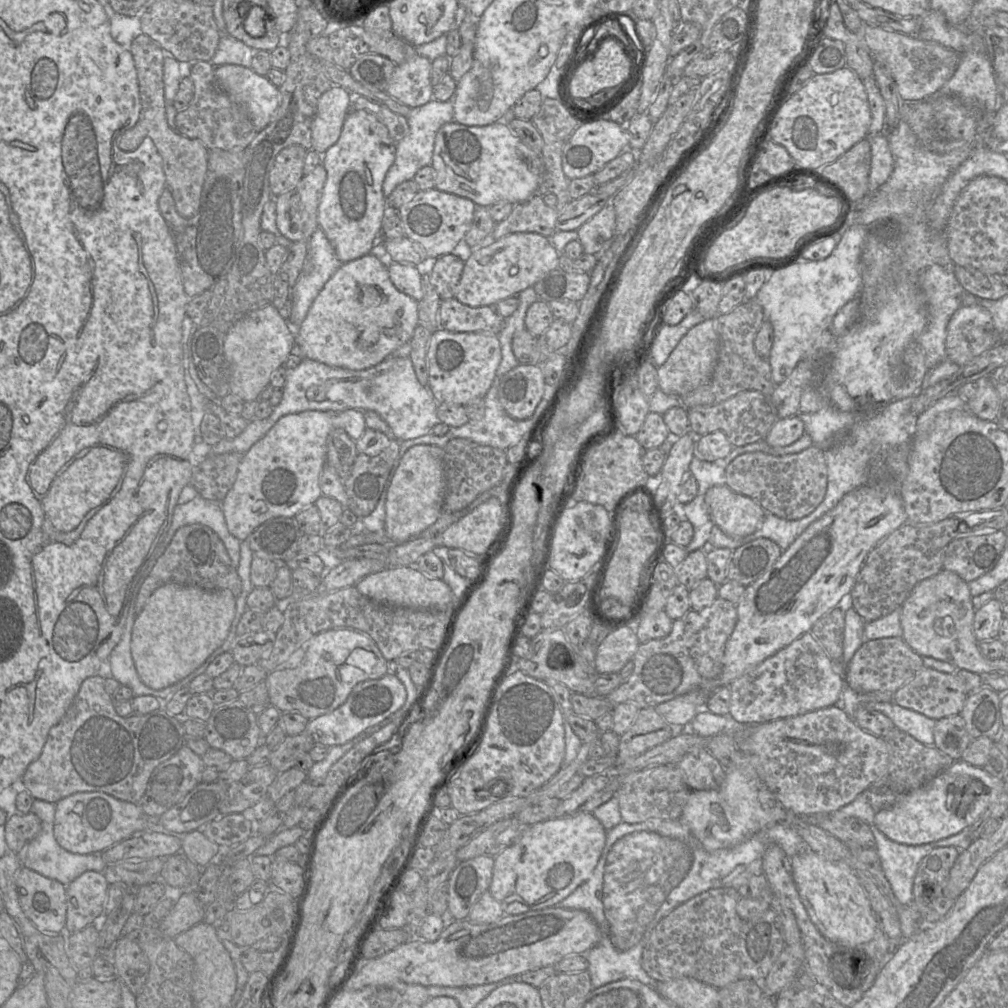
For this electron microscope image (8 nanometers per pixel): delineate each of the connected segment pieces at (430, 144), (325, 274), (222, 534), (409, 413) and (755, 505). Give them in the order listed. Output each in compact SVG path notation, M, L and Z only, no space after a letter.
M432 99L421 107L411 108L407 116L409 133L397 143L395 161L384 179L383 194L386 199L398 185L413 180L421 168L431 165L436 134L444 124L453 121L453 117L454 107L452 101L441 102Z
M321 228L308 241L308 254L303 272L291 288L291 311L288 323L299 328L307 313L333 274L342 263Z
M198 494L185 504L177 504L174 509L172 523L166 534L164 551L176 531L189 524L202 524L211 528L223 541L234 567L238 567L241 541L229 532L221 503L208 501Z
M388 357L378 365L365 370L349 370L303 358L295 368L286 370L282 399L272 414L262 420L252 419L242 433L233 439L224 438L212 446L211 454L246 453L266 435L283 416L304 411L344 411L357 409L364 412L367 428L384 433L398 441L427 435L439 423L438 403L428 387L422 386L409 357Z
M727 485L709 488L705 494L705 502L714 525L733 538L743 538L752 534L764 521L765 510L758 502L748 496L734 492Z

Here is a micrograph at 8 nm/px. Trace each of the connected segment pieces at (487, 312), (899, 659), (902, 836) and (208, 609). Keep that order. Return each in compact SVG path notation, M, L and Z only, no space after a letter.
M455 298L441 300L438 312L439 326L449 332L483 332L498 335L504 327L505 319L495 310L494 306L470 307Z
M888 637L865 641L856 651L845 671L846 684L856 693L883 691L894 693L924 667L922 656L902 637Z
M955 761L922 787L901 795L891 806L875 814L875 826L890 840L907 845L921 845L958 834L973 825L1004 792L1004 780L991 776L981 767Z
M166 583L156 589L136 616L131 637L131 655L141 681L161 690L195 671L226 639L236 612L236 597L230 590L204 590L196 586Z

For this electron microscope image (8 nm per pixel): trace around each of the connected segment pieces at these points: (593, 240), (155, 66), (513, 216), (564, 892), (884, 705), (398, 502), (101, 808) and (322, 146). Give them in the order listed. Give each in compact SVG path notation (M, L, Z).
M611 202L607 204L578 230L578 239L584 253L597 255L609 247L615 237L616 213Z
M146 34L133 39L130 52L137 71L141 112L135 126L127 130L119 139L123 151L135 150L145 137L151 138L162 158L166 187L171 191L176 210L184 218L197 214L208 168L209 150L198 139L190 139L177 130L172 130L166 118L164 96L163 62L165 50Z
M534 194L524 202L514 204L510 215L498 222L492 238L499 240L516 232L533 232L550 237L556 231L559 214L548 206L541 195Z
M590 812L571 817L553 817L533 824L524 830L517 842L494 857L492 881L488 891L500 903L505 915L555 907L589 879L605 847L606 836L607 830Z
M894 701L874 702L866 708L886 715L895 727L908 733L920 743L926 746L934 746L933 730L936 720L914 710L903 708Z
M416 445L402 457L387 491L384 534L391 544L405 543L434 524L443 513L445 476L444 450Z
M78 792L55 803L54 837L65 850L77 854L103 852L113 845L145 832L167 832L158 819L149 818L139 804L116 799L103 792Z
M333 85L319 99L312 123L312 150L324 154L339 139L345 118L352 107L352 94Z

